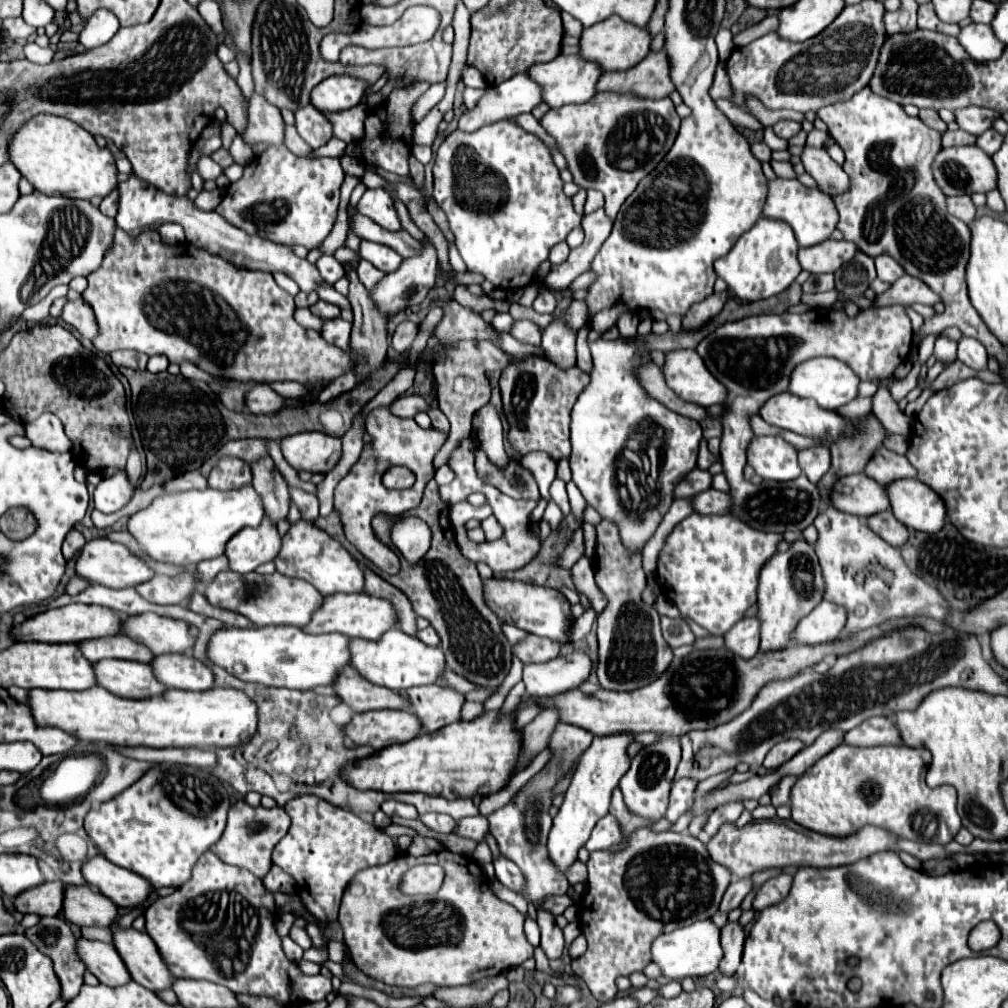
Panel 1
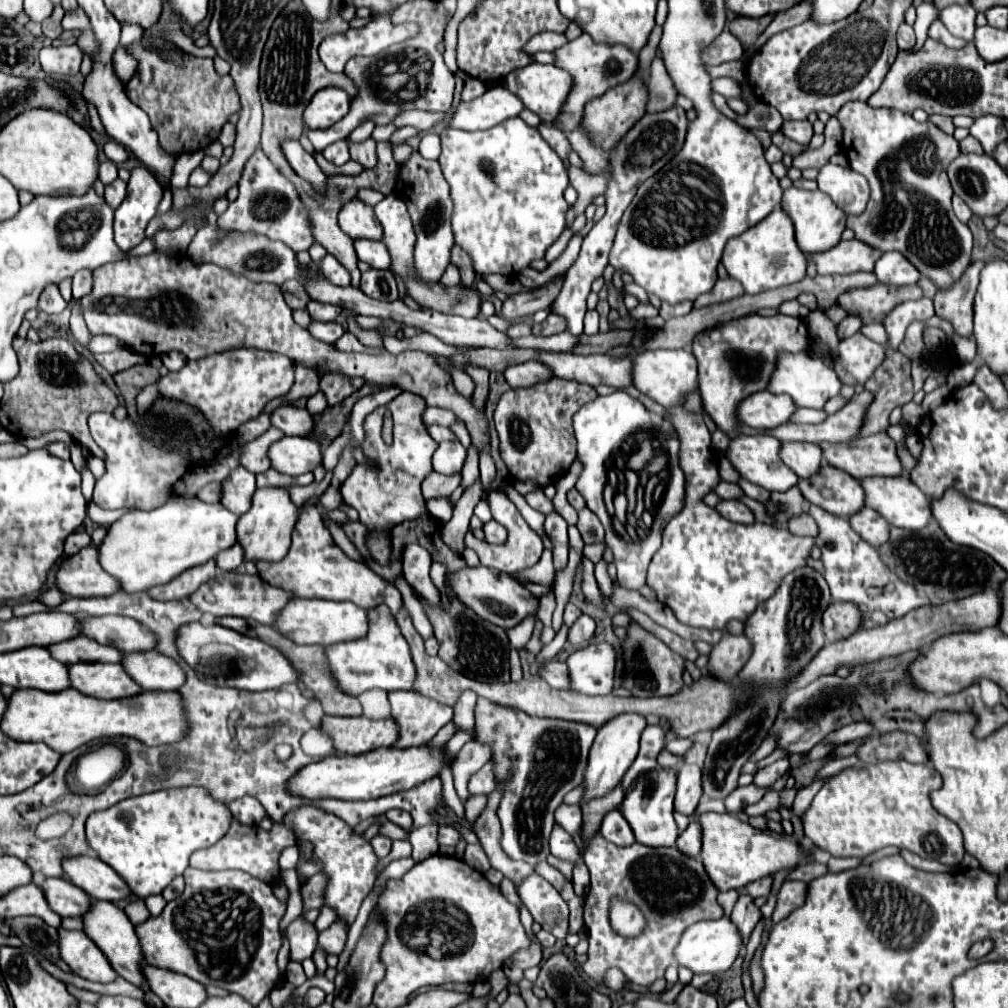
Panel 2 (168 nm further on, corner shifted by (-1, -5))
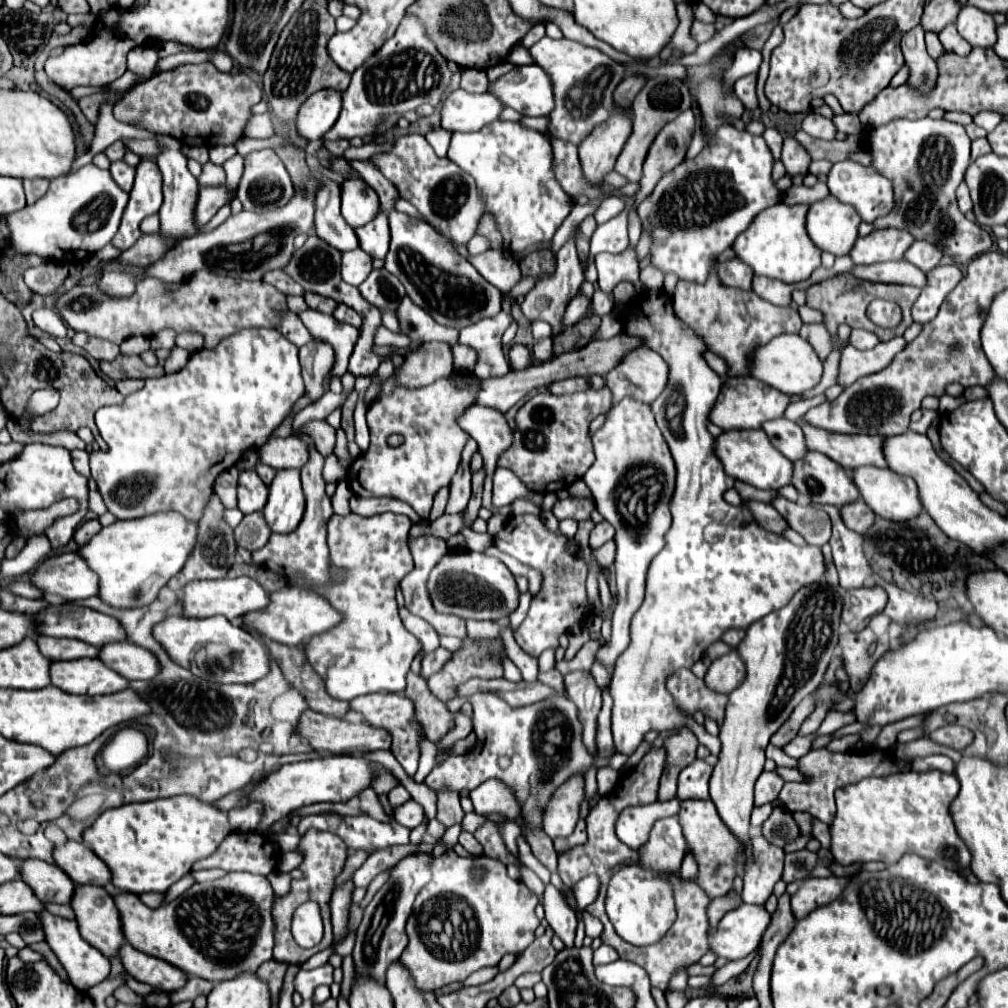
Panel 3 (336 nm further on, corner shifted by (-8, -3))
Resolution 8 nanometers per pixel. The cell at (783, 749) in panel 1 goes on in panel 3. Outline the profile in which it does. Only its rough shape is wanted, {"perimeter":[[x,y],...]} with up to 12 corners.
{"perimeter":[[774,770],[756,780],[754,804],[772,802],[784,780]]}

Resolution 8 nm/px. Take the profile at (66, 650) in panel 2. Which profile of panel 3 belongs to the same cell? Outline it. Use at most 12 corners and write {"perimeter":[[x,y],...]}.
{"perimeter":[[38,636],[50,660],[98,658],[98,646],[74,638]]}

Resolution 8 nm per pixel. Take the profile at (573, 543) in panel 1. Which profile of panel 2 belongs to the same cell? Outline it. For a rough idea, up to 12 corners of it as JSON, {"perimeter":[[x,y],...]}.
{"perimeter":[[605,544],[585,546],[585,556],[597,564],[605,554]]}

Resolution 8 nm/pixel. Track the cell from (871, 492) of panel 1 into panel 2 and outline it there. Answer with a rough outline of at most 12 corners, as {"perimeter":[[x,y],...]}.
{"perimeter":[[831,464],[797,486],[811,504],[849,518],[865,506],[859,480]]}

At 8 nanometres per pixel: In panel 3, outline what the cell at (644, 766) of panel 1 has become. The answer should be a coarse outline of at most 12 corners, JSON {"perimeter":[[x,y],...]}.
{"perimeter":[[678,818],[654,822],[636,866],[608,884],[606,912],[634,946],[676,920],[672,888],[686,838]]}

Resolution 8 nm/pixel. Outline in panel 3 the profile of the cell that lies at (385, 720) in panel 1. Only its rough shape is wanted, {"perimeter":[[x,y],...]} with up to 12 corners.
{"perimeter":[[302,714],[298,734],[314,750],[364,754],[390,750],[386,730],[326,716]]}

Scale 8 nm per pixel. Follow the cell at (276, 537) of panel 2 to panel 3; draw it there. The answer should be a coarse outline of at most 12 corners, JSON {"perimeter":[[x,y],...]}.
{"perimeter":[[278,470],[262,510],[274,534],[304,514],[298,470]]}

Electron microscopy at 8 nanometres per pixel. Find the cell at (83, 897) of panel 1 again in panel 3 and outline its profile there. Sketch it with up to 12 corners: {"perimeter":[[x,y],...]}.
{"perimeter":[[26,860],[20,878],[48,904],[70,904],[76,884],[58,866]]}

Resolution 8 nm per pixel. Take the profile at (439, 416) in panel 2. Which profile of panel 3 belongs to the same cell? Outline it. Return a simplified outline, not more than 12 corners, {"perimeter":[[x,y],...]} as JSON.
{"perimeter":[[472,404],[458,426],[478,442],[488,470],[482,506],[493,513],[492,479],[498,456],[512,444],[502,412]]}

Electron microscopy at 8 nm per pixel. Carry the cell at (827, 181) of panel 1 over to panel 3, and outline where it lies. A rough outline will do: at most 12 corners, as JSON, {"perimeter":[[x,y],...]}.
{"perimeter":[[850,160],[828,172],[828,188],[864,222],[894,206],[890,180]]}

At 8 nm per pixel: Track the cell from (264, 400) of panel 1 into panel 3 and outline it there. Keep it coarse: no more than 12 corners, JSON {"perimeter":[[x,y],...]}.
{"perimeter":[[326,420],[302,424],[322,456],[332,454],[336,430]]}

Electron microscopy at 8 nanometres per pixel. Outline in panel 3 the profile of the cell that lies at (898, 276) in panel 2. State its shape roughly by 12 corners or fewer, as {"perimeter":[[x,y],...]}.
{"perimeter":[[914,242],[904,256],[922,272],[942,260],[942,252],[928,242]]}

